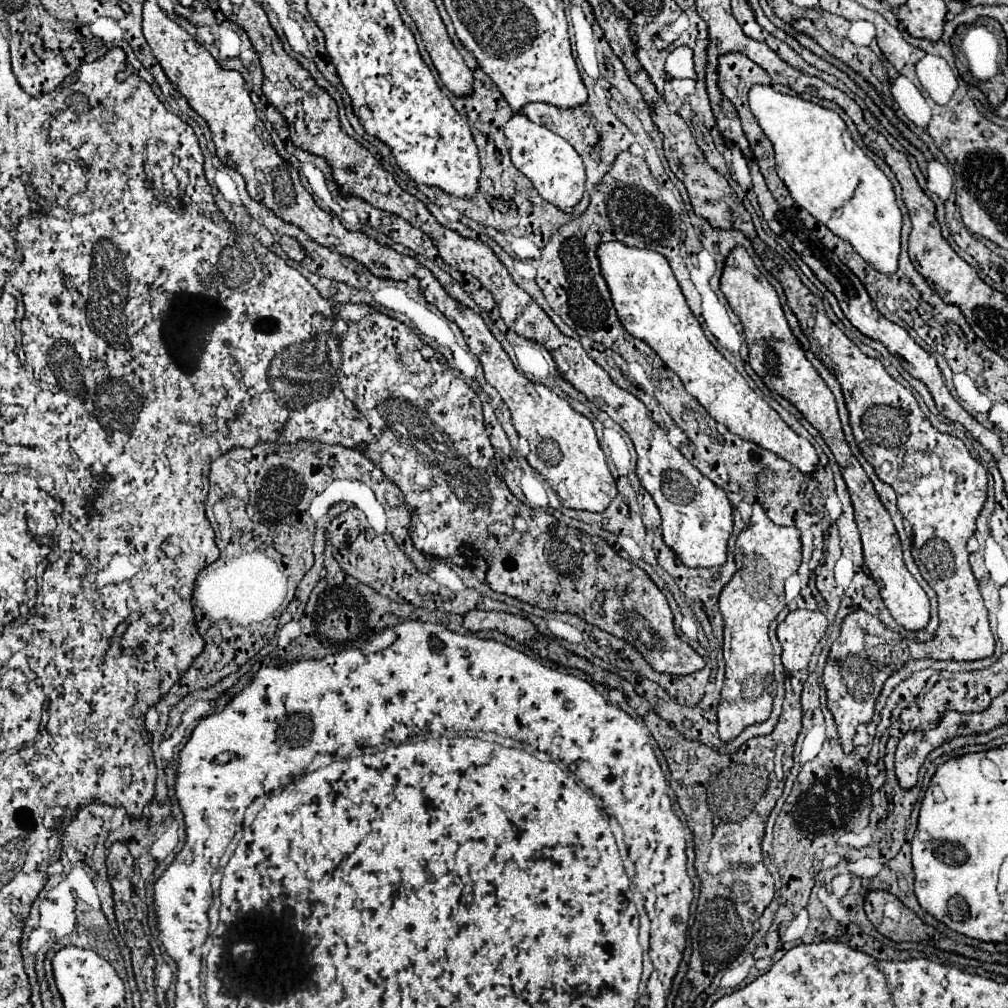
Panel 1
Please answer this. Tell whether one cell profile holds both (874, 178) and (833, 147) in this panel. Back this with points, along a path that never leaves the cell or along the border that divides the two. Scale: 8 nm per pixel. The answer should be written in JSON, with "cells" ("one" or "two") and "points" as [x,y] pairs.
{"cells":"one","points":[[854,165]]}

